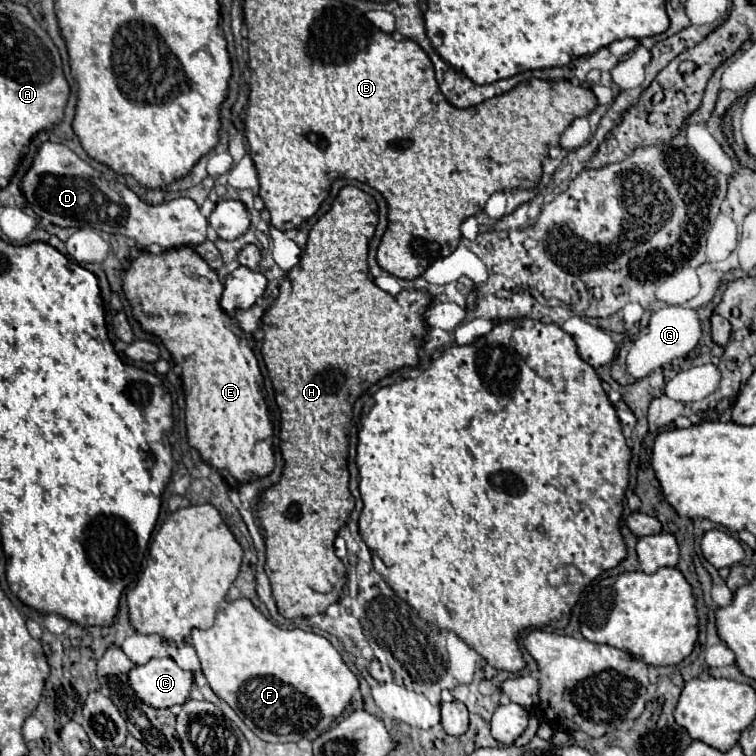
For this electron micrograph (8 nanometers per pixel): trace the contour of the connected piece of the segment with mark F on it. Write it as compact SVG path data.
M245 597L221 607L211 629L193 629L191 641L201 659L203 675L215 695L223 699L255 735L271 743L317 739L343 713L353 693L359 689L357 677L323 635L303 629L279 629Z

